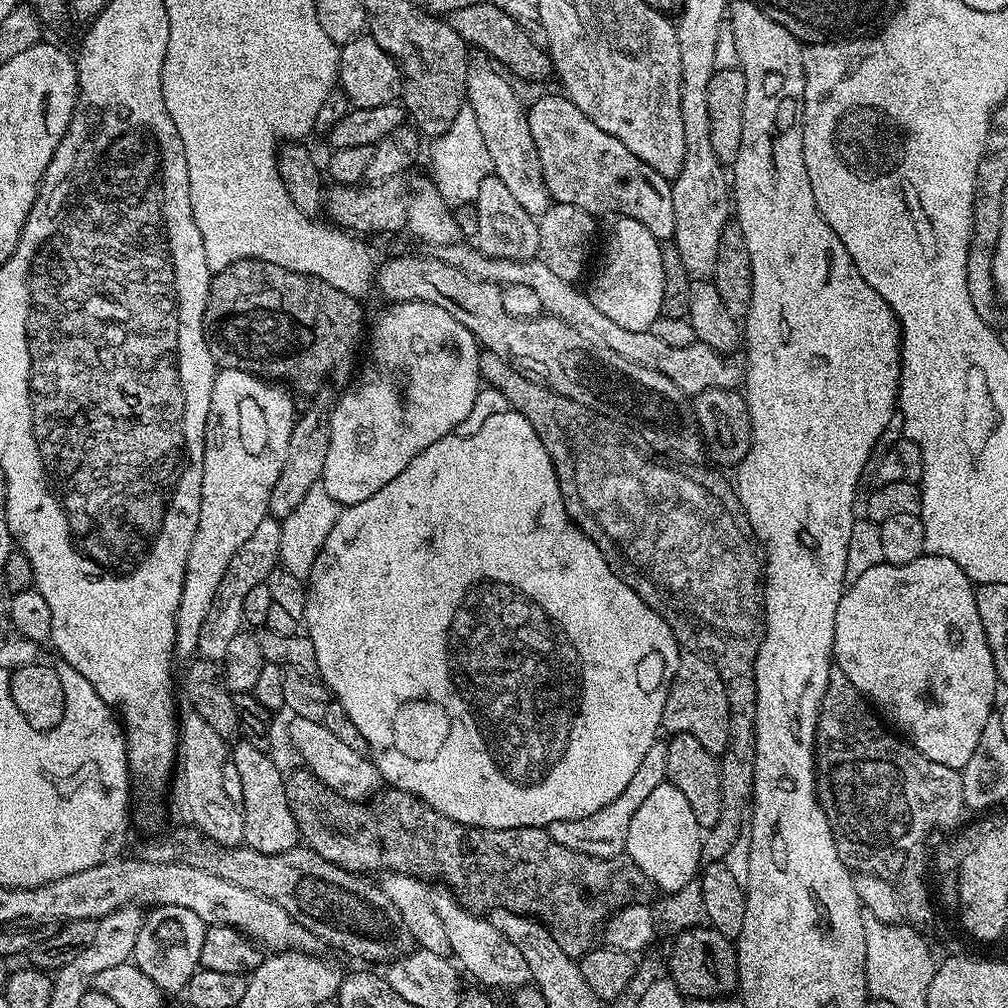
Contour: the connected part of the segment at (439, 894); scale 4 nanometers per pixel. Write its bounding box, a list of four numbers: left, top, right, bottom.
[430,887,532,990]

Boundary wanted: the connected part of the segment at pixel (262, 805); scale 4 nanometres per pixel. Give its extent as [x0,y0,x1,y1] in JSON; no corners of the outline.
[233,741,299,854]

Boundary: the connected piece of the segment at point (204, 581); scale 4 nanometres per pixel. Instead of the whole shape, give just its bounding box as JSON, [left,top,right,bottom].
[174,368,298,662]

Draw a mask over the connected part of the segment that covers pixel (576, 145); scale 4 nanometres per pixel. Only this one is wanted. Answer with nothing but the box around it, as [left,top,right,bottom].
[526,95,676,240]

